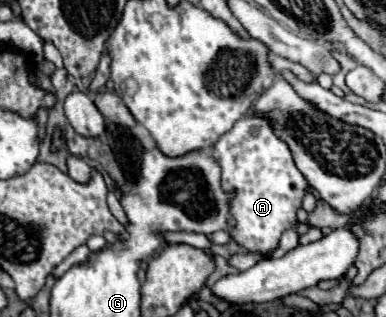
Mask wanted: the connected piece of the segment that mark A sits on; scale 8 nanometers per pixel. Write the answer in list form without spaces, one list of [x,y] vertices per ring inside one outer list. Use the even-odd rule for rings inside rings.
[[[248,111],[242,119],[238,119],[238,123],[228,133],[224,133],[212,145],[212,157],[218,161],[218,165],[222,169],[222,189],[226,193],[234,191],[234,197],[230,199],[230,215],[234,219],[234,225],[228,229],[230,239],[250,253],[264,255],[264,253],[276,251],[280,237],[282,237],[282,231],[296,229],[296,225],[298,225],[296,213],[302,207],[304,197],[312,191],[306,177],[298,171],[288,143],[282,141],[274,133],[274,125],[270,123],[268,117],[256,115],[254,111]]]

